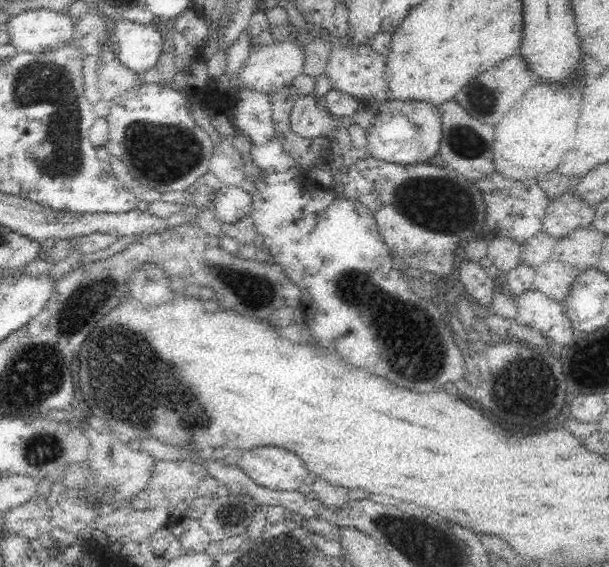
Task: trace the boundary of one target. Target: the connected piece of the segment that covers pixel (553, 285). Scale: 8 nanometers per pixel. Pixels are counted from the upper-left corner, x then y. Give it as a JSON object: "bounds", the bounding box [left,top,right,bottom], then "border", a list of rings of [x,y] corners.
{"bounds":[533,258,579,302],"border":[[[551,258],[536,268],[533,287],[554,301],[563,302],[579,273],[577,267]]]}

